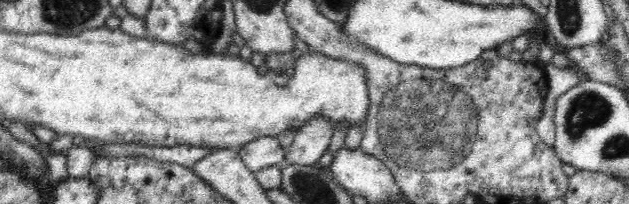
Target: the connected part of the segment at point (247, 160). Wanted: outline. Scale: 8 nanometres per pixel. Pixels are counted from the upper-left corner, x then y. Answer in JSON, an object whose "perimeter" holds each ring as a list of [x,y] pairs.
{"perimeter":[[[264,136],[238,149],[243,162],[250,171],[258,171],[265,167],[283,165],[285,149],[280,146],[276,136]]]}

